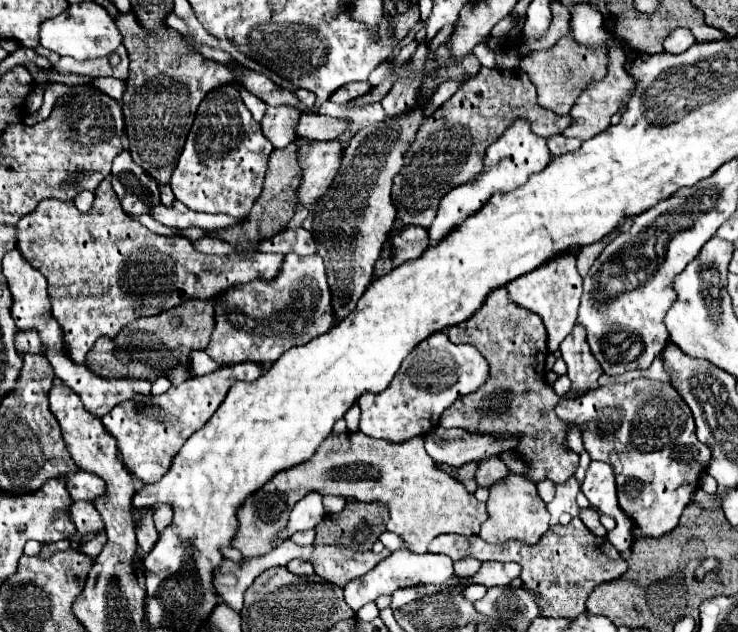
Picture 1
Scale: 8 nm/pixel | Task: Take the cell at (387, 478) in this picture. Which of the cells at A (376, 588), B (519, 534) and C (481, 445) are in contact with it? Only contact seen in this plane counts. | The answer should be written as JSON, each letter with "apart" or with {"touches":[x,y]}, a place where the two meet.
{"A":{"touches":[415,552]},"B":{"touches":[485,520]},"C":{"touches":[426,451]}}

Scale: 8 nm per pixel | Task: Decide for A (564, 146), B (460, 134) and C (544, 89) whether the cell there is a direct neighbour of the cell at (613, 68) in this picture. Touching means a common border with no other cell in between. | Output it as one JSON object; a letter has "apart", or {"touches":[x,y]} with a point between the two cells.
{"A":{"touches":[571,137]},"B":{"touches":[569,123]},"C":{"touches":[594,81]}}

